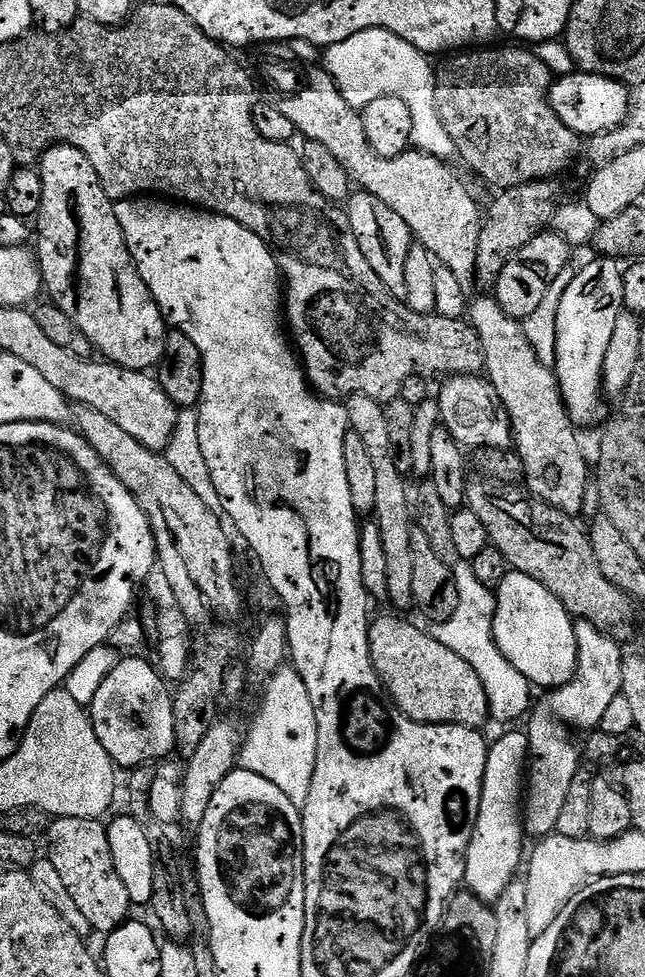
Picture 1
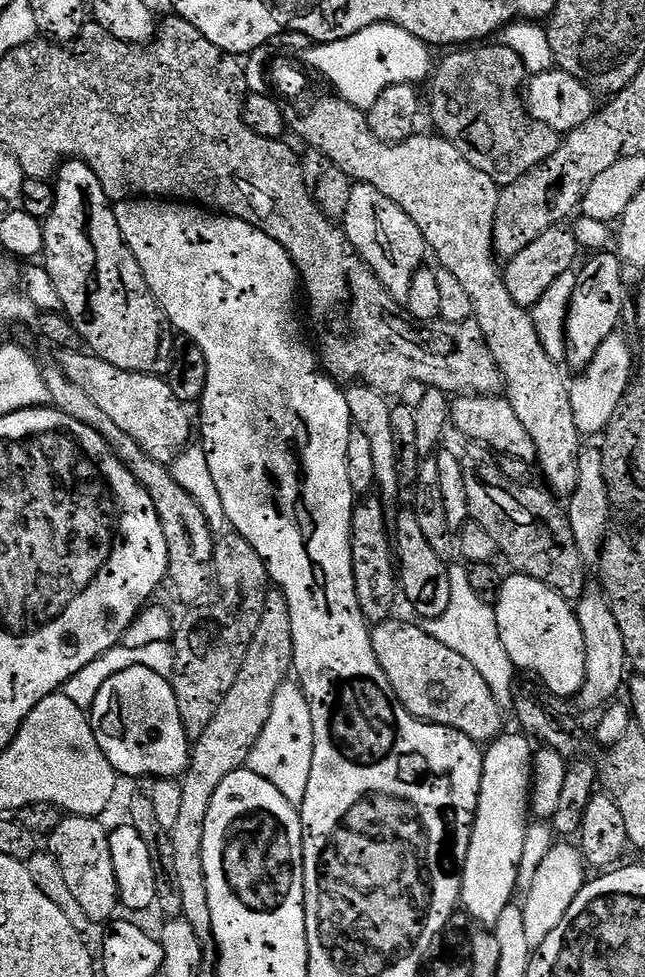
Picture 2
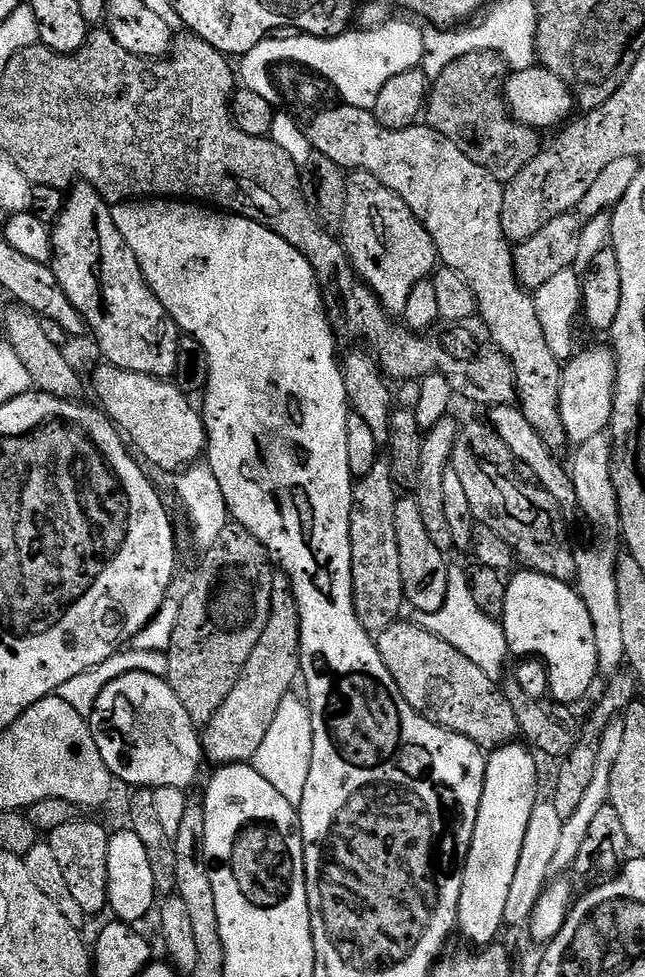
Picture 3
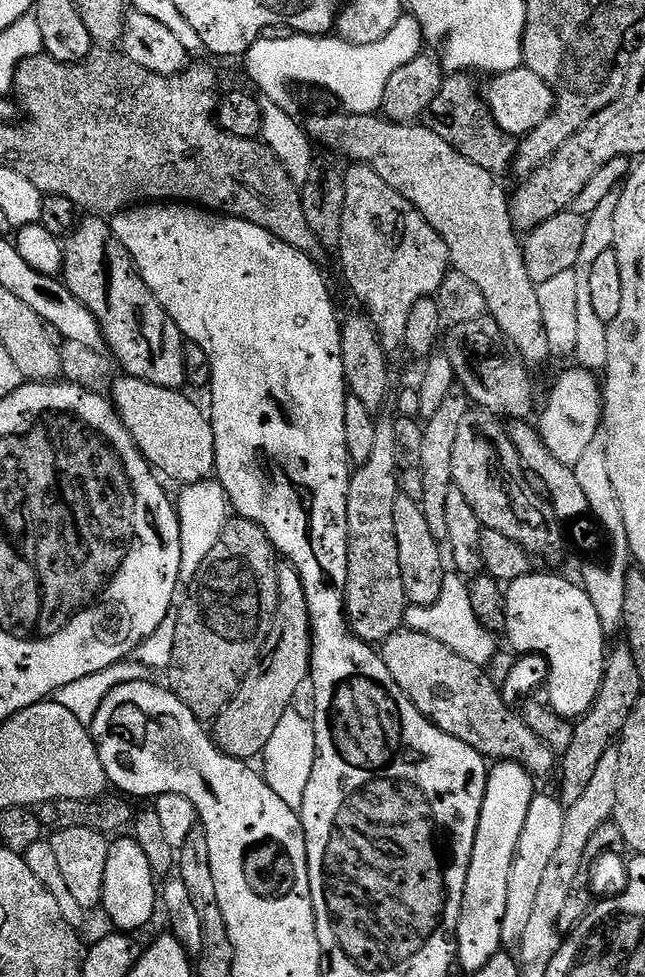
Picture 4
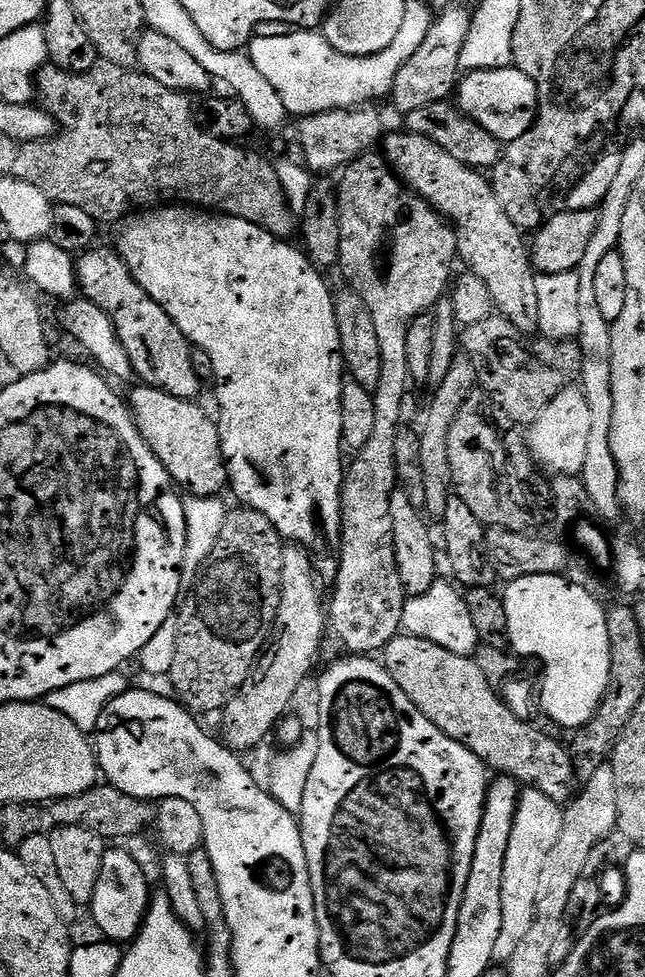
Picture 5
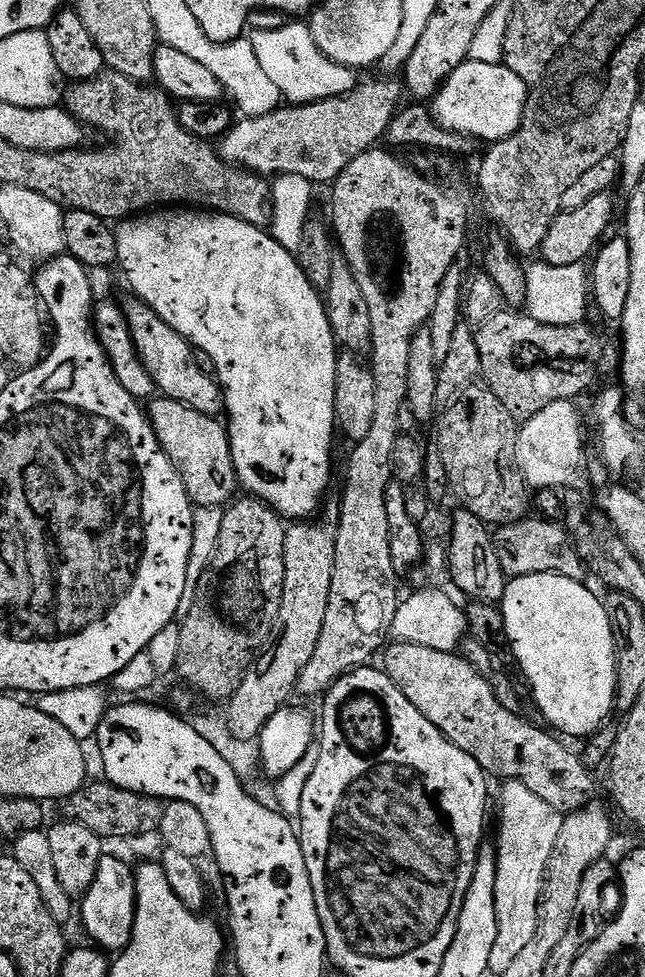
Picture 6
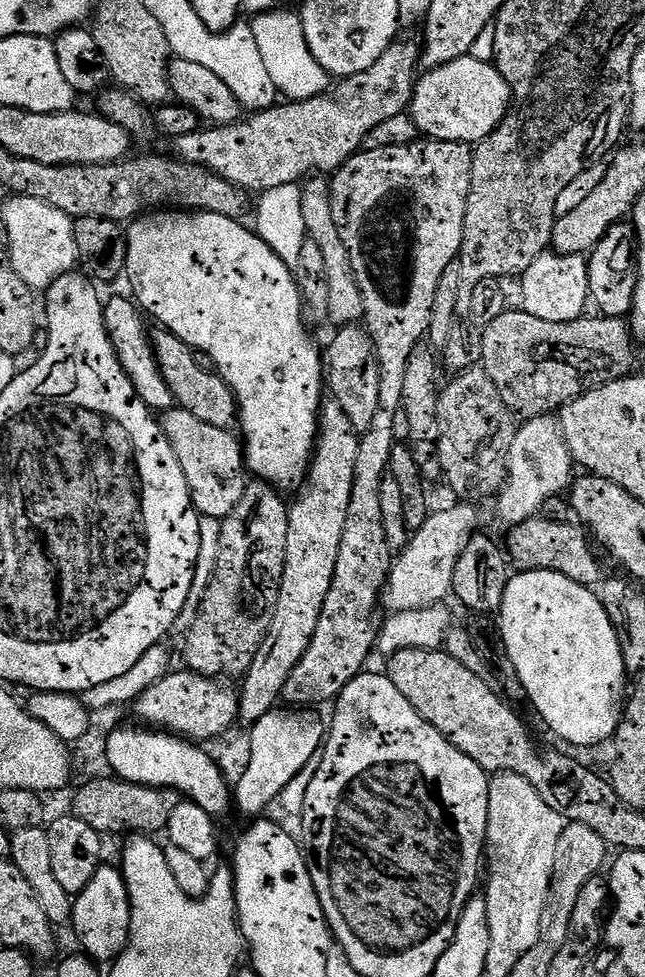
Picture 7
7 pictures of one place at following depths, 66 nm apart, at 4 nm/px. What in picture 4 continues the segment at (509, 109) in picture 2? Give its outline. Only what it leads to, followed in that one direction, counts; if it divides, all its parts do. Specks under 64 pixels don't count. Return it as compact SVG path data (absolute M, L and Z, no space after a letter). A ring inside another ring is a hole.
M452 74L447 77L438 90L438 98L430 102L426 113L426 127L434 130L438 138L446 138L462 158L474 162L474 166L482 166L482 170L493 174L501 174L513 167L516 159L518 140L515 136L508 136L494 122L488 112L488 105L476 93L476 84L471 75Z

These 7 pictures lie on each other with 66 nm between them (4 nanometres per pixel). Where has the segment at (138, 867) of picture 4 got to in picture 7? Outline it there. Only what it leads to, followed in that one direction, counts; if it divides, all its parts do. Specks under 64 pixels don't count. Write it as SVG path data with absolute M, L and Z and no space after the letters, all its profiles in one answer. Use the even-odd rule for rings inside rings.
M102 866L94 874L90 886L82 890L72 901L70 928L80 939L83 955L97 961L115 961L124 952L130 934L130 898L126 890L124 873L119 867Z

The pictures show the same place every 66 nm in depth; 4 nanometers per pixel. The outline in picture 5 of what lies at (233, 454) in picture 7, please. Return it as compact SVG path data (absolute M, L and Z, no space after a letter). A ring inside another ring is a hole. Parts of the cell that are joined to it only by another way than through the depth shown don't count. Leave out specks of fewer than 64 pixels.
M147 386L133 387L132 397L127 397L126 403L132 410L132 417L150 450L166 466L173 485L183 490L188 496L220 496L229 487L228 462L222 454L222 442L220 441L220 430L215 419L212 420L199 408L199 403L182 398L174 398L174 394L166 394L157 388Z

